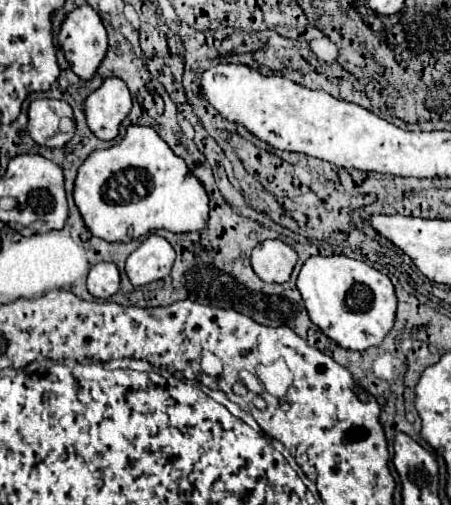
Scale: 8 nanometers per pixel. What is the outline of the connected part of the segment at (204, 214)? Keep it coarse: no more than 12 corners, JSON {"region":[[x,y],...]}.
{"region":[[149,126],[93,150],[73,200],[129,242],[203,230],[205,188]]}

